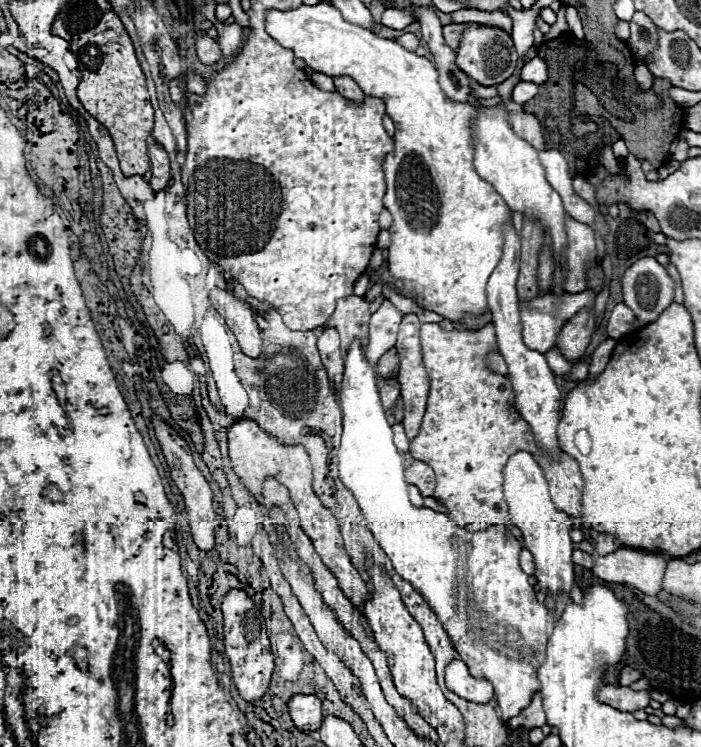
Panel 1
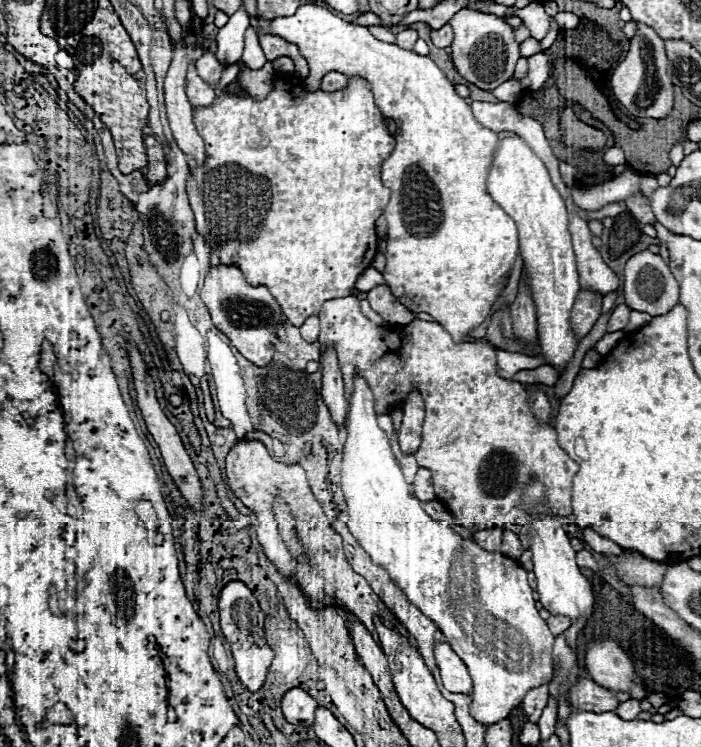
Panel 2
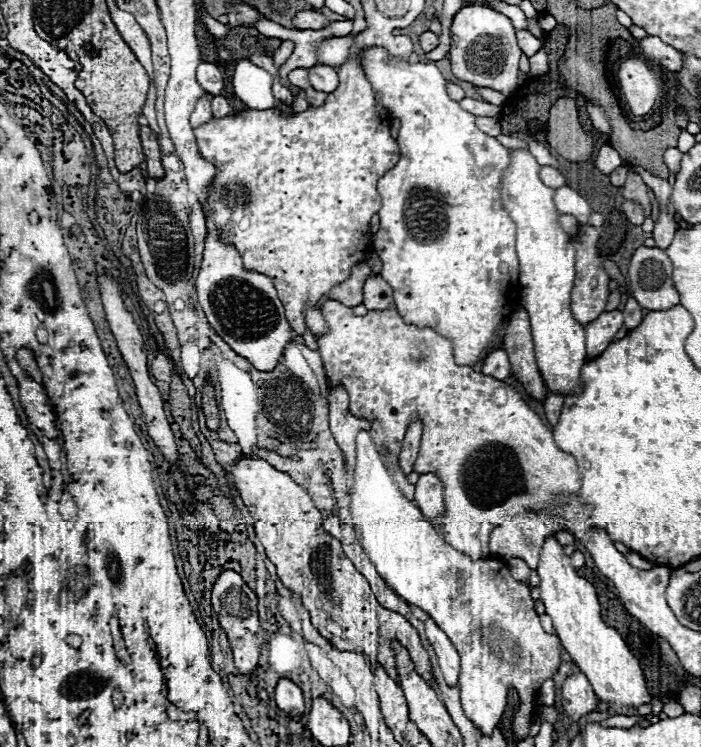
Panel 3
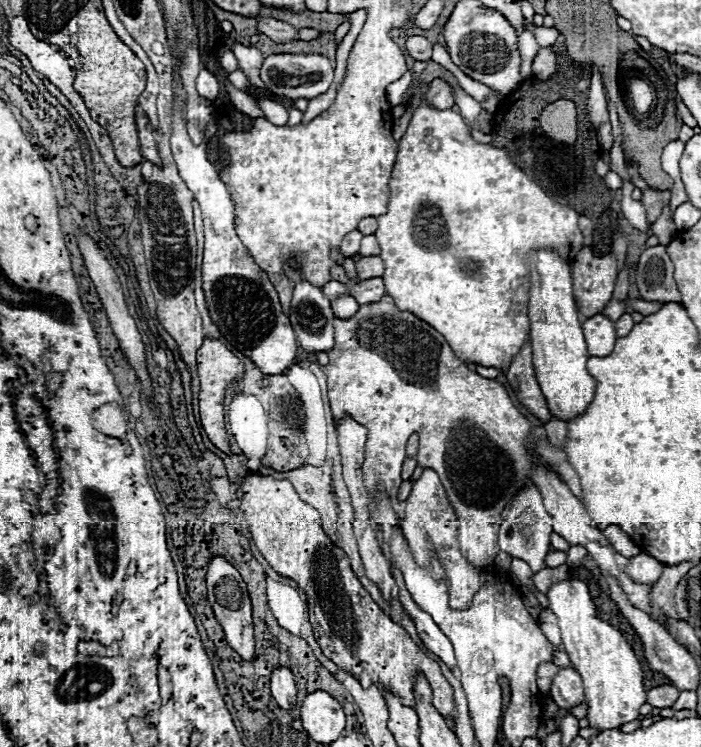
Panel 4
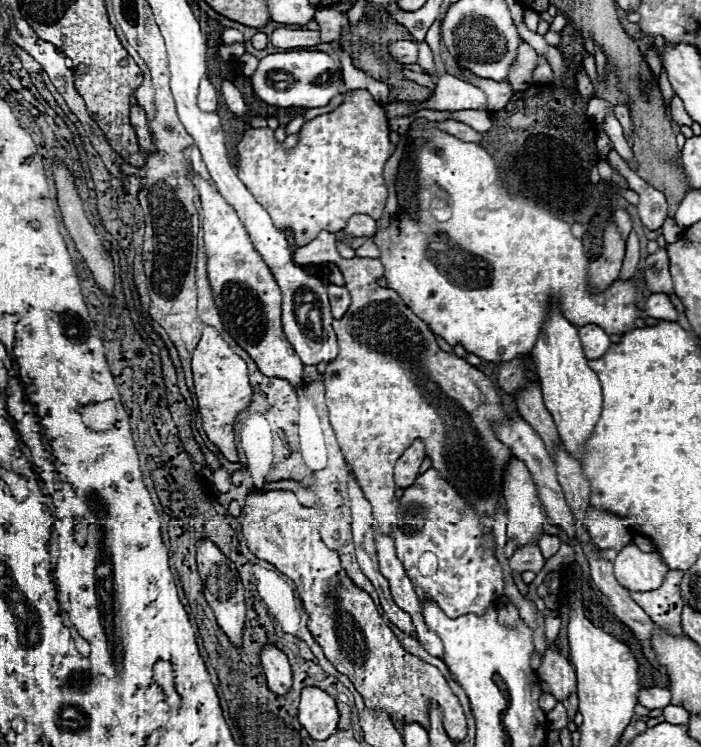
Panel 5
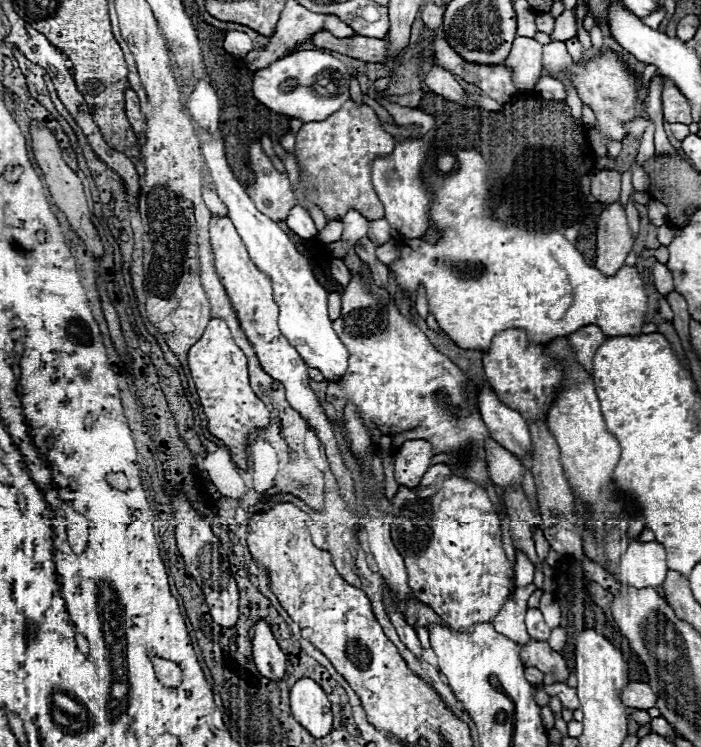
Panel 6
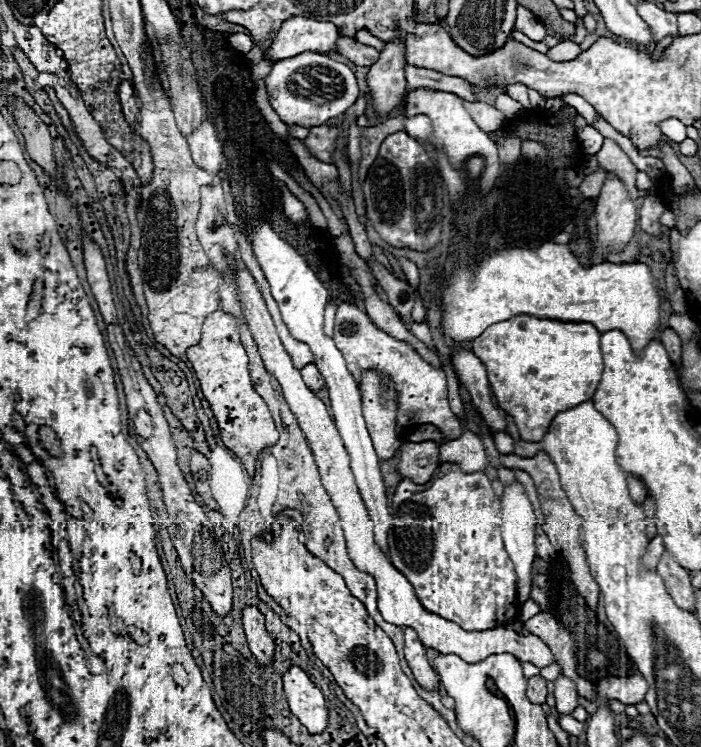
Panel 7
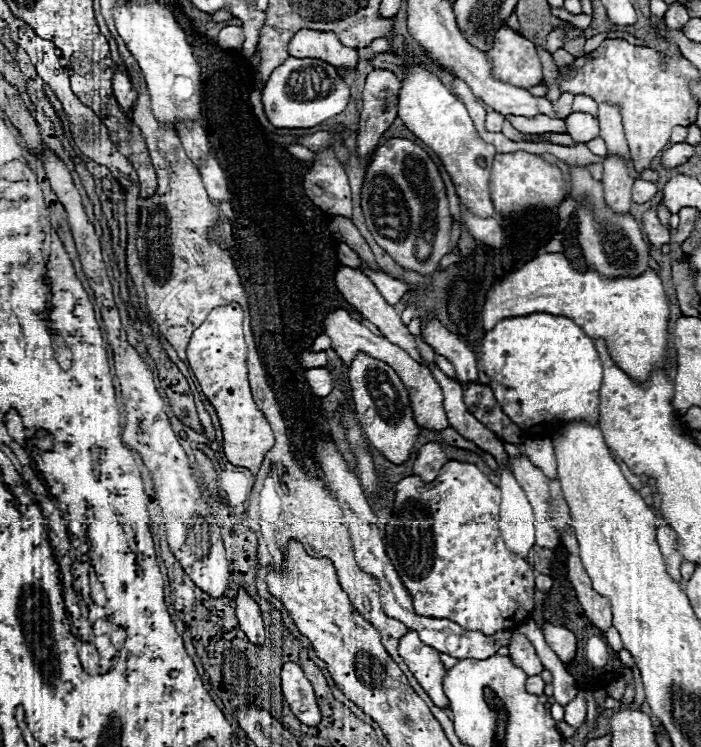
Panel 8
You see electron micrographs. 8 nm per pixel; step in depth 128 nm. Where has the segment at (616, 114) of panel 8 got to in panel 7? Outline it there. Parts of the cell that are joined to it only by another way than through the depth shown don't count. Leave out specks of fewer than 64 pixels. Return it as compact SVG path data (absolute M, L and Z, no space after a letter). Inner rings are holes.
M604 138L604 146L600 148L600 152L596 154L598 158L598 164L602 170L608 170L608 172L614 172L620 176L620 180L626 184L630 196L636 200L640 196L644 196L642 192L636 190L636 166L630 162L630 158L626 156L626 152L610 138Z

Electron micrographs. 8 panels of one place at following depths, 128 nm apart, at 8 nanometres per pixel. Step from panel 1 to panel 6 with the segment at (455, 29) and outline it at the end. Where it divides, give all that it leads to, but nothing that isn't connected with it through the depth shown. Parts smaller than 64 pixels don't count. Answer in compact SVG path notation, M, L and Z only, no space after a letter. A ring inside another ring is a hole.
M318 32L312 36L312 44L316 44L318 48L328 48L346 54L362 62L382 62L386 56L386 42L378 38L366 38L366 36L336 38L330 32Z

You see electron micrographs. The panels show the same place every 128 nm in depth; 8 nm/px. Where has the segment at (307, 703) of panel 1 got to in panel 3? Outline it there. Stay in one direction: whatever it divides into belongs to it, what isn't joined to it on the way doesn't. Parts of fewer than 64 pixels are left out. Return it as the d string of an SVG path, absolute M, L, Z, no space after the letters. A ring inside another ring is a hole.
M280 678L278 680L274 698L276 698L278 708L282 708L282 712L286 712L288 716L298 716L298 714L306 712L302 690L288 678Z

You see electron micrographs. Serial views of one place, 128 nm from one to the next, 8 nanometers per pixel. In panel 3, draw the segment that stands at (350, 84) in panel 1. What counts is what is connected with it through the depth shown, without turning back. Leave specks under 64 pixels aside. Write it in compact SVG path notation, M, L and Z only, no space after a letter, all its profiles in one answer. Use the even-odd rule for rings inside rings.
M316 64L312 68L308 68L308 82L314 90L320 92L334 92L334 88L338 86L338 74L332 66L324 66L324 64Z

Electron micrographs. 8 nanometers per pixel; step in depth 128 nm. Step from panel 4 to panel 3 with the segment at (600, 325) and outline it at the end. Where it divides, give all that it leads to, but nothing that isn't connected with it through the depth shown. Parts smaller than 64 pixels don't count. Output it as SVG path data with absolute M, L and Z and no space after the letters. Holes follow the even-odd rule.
M612 310L612 312L602 312L596 320L586 324L586 351L587 359L592 359L602 353L610 346L614 340L616 332L622 326L622 312Z

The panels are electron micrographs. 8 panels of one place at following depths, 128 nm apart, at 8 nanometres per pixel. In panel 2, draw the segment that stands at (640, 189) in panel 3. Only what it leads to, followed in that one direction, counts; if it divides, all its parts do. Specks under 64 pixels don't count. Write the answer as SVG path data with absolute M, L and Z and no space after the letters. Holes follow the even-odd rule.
M632 194L630 198L624 200L624 204L628 206L630 214L632 214L638 222L642 222L642 224L654 224L654 222L656 222L656 218L654 218L654 214L652 214L652 208L650 208L650 202L648 202L644 196Z

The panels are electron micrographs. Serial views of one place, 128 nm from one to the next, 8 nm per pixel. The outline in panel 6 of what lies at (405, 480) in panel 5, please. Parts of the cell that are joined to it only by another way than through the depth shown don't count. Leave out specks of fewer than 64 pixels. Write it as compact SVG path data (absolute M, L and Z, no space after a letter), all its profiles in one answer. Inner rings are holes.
M408 440L400 446L394 456L394 476L396 482L408 488L420 484L426 470L432 466L432 444L428 440Z

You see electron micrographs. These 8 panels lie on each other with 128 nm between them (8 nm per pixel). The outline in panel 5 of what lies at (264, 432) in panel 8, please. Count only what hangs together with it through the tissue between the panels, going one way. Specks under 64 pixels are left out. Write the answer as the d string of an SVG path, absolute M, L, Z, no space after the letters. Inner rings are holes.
M206 326L202 340L192 354L192 374L194 374L194 392L198 398L198 410L202 414L202 426L206 436L220 448L220 452L230 462L238 462L238 450L234 442L236 416L252 406L252 388L248 384L246 362L238 354L234 354L234 350L218 334L214 326Z

